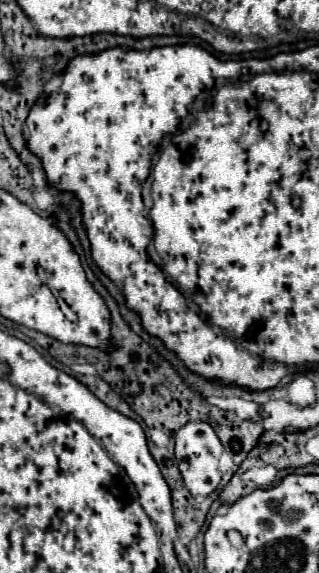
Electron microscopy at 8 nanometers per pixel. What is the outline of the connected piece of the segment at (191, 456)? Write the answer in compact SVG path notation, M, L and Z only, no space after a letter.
M200 420L188 422L175 434L174 455L178 461L180 474L184 478L184 484L192 496L210 496L218 488L218 484L222 480L218 460L220 460L220 454L223 451L224 447L218 440L216 432L206 422L200 422Z

